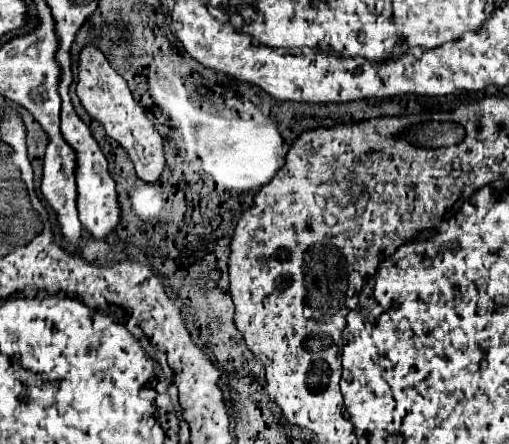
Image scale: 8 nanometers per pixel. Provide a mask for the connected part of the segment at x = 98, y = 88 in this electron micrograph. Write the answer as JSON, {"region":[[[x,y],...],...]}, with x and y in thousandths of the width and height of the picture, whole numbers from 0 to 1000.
{"region":[[[183,97],[167,101],[155,119],[151,214],[159,223],[159,236],[171,245],[171,255],[206,286],[210,304],[218,313],[230,313],[230,322],[250,336],[257,363],[265,367],[269,394],[285,408],[308,408],[324,372],[320,313],[305,295],[301,277],[285,264],[285,250],[265,232],[250,196],[250,182],[214,146],[210,128]]]}

